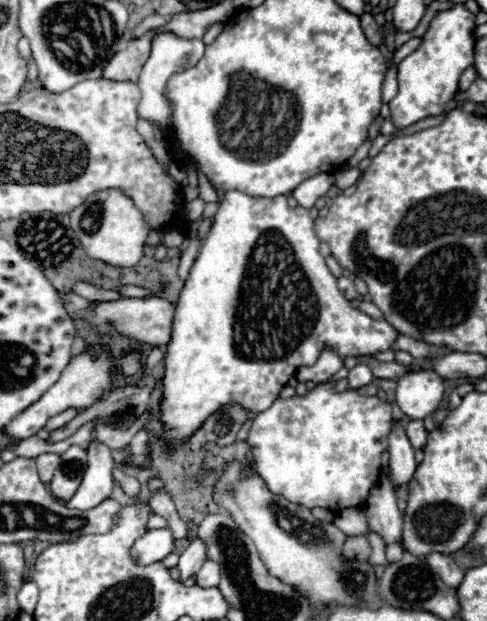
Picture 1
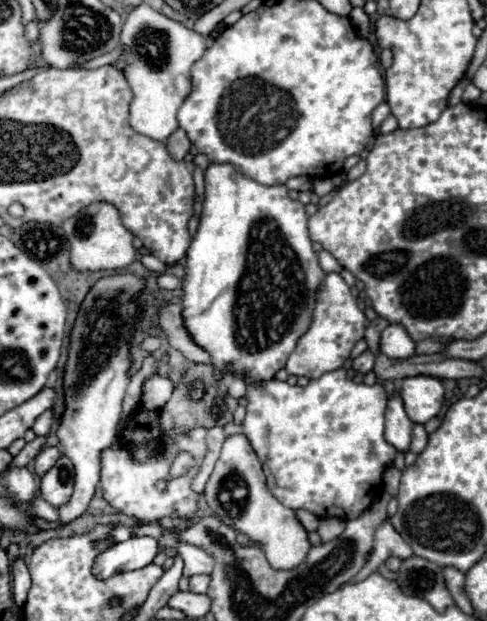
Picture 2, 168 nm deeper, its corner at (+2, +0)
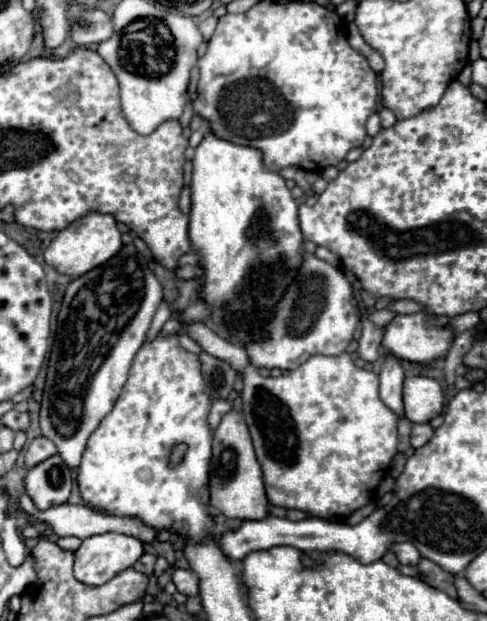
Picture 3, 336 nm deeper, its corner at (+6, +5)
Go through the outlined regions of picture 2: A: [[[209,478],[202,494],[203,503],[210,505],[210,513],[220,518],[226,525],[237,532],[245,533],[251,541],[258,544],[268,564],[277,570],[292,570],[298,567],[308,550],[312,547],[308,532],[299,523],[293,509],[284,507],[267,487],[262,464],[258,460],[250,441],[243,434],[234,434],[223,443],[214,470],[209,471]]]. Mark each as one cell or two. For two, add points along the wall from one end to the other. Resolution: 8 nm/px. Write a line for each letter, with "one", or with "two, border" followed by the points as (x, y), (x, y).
A: one

